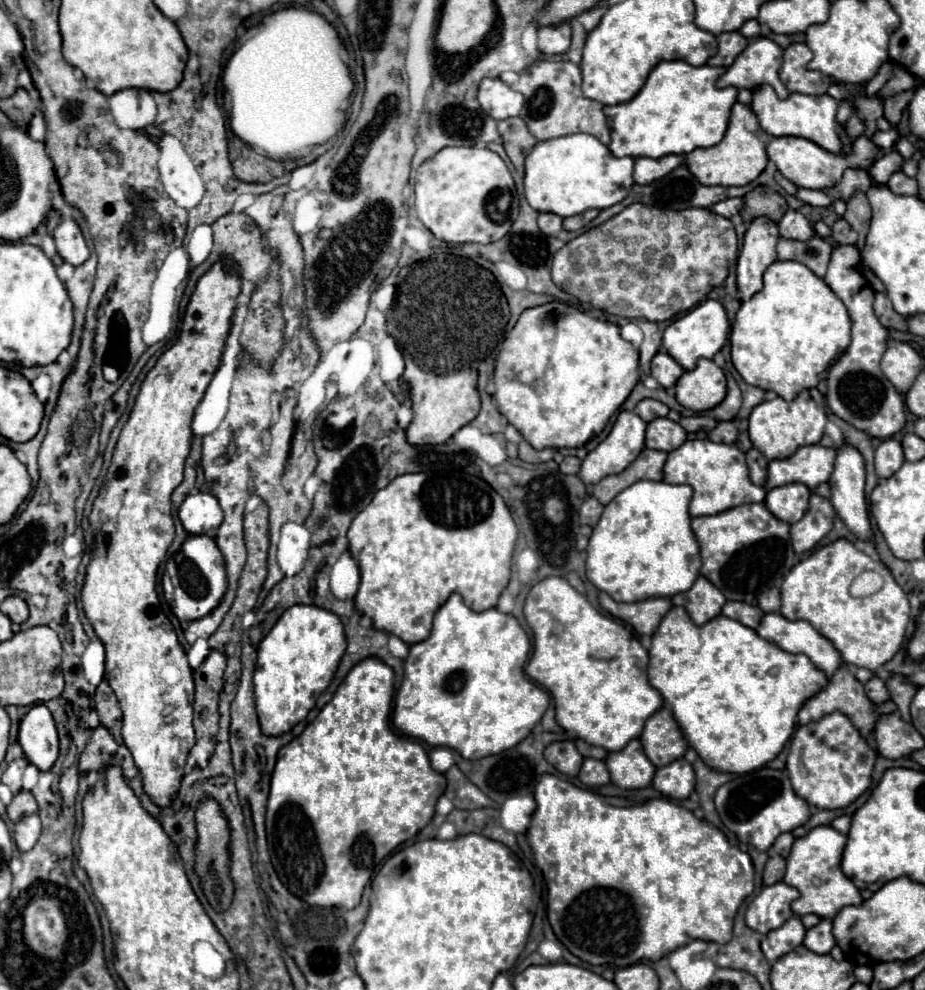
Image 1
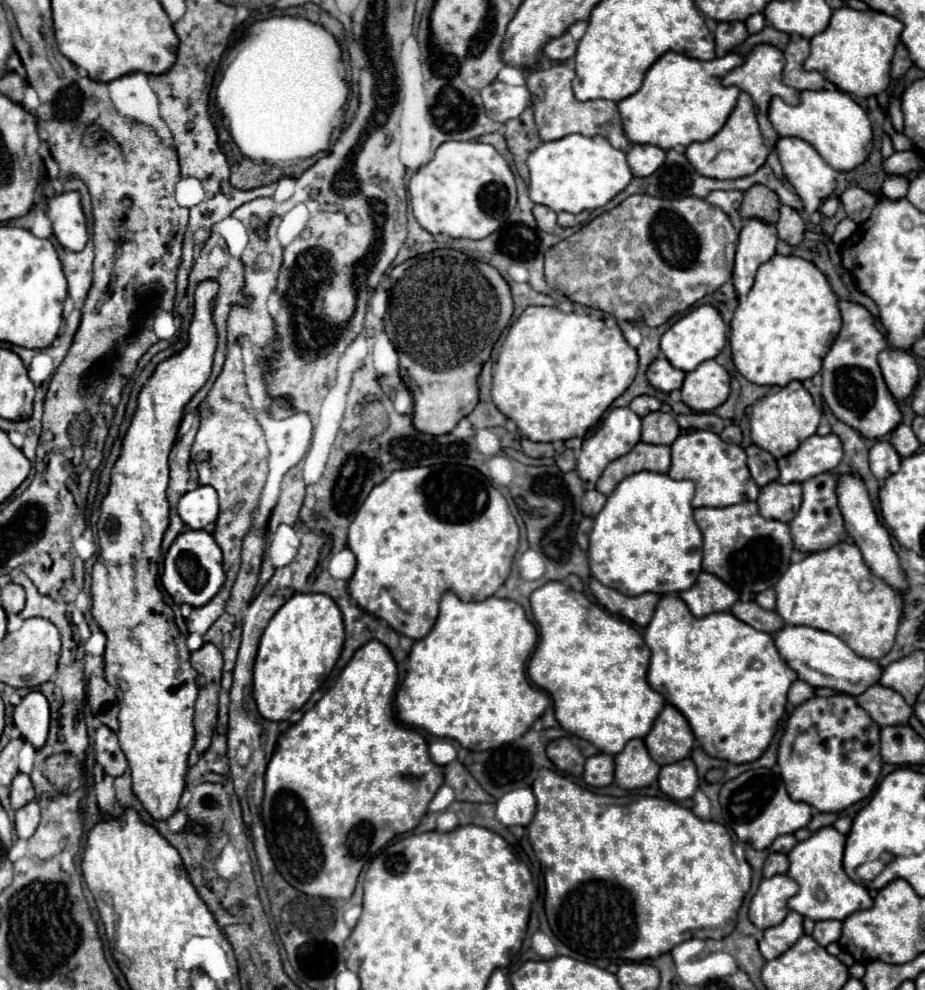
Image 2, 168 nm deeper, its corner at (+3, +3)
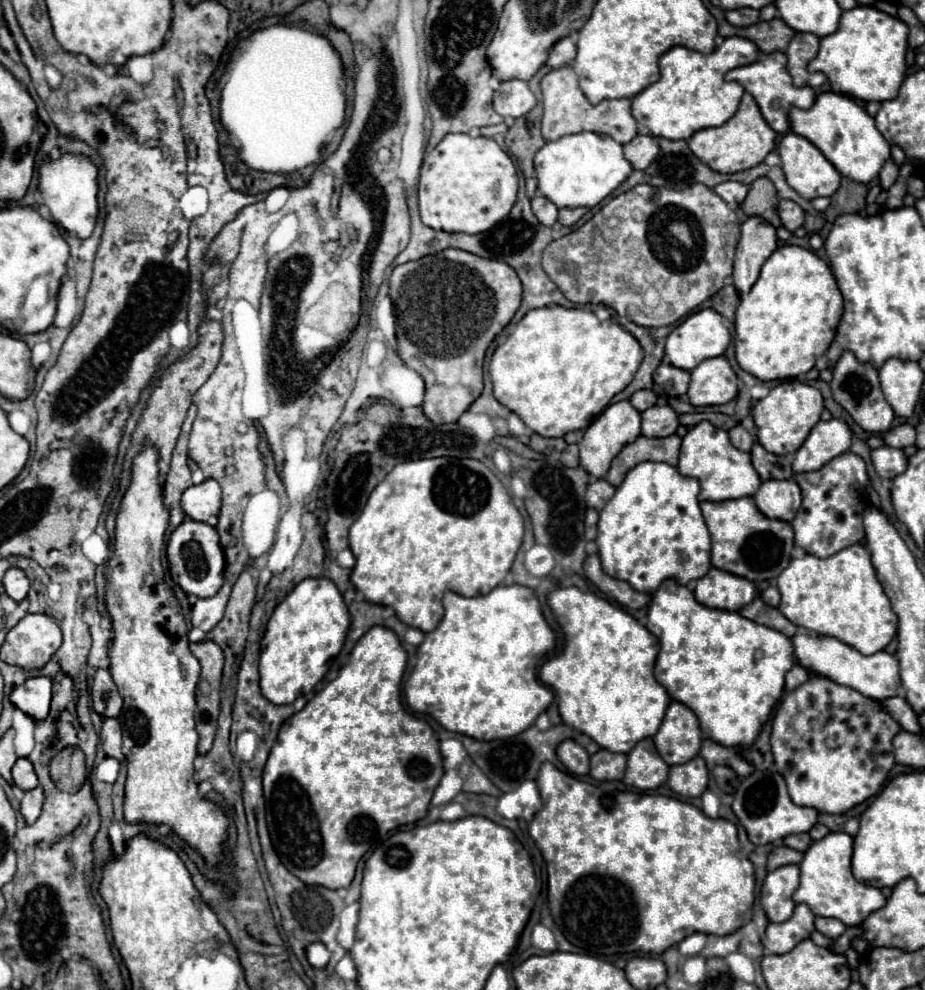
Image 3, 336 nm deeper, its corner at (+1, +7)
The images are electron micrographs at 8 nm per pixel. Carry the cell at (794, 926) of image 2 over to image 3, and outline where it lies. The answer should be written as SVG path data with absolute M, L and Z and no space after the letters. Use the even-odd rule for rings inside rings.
M797 905L791 919L783 923L769 923L765 936L762 939L764 954L785 954L789 953L797 943L803 939L809 939L815 931L813 927L815 915L807 905Z

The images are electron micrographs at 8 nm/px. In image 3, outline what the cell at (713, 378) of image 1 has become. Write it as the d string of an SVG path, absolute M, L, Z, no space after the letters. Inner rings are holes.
M725 357L705 359L691 371L687 391L689 403L695 407L725 405L737 397L737 375Z

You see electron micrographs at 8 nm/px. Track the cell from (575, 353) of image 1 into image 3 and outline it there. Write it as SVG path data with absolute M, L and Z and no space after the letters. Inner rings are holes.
M556 305L533 309L517 323L507 341L495 349L489 373L495 399L517 413L533 433L539 433L541 437L563 437L569 431L587 429L609 401L633 381L641 361L643 349L639 341L612 321L609 308L598 305L594 312L590 306L567 308Z

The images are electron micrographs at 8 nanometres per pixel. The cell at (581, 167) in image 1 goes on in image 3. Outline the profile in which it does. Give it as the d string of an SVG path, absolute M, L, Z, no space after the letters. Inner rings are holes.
M581 131L575 135L565 135L557 141L545 143L535 157L537 189L543 197L561 207L595 207L605 197L609 197L629 175L631 165L623 155L623 147L609 135Z

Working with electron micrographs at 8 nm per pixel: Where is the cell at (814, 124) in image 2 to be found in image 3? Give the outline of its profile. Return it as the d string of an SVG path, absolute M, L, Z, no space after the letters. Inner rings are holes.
M823 93L817 97L811 109L791 109L789 119L791 129L797 135L813 141L813 145L817 145L821 153L825 153L833 167L853 181L869 183L879 175L883 163L891 159L891 147L875 127L873 117L867 115L867 111L847 95Z

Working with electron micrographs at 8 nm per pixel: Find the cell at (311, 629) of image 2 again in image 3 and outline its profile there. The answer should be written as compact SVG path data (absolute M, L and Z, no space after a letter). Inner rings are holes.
M309 577L301 581L273 611L267 631L261 639L261 691L275 703L293 703L299 695L309 695L327 673L327 663L335 657L349 629L351 617L343 595L327 577Z

